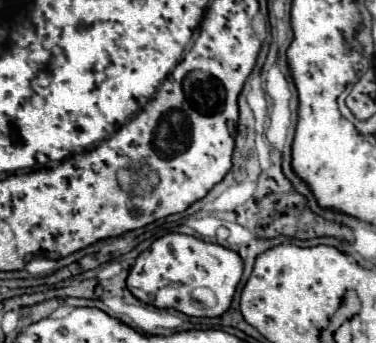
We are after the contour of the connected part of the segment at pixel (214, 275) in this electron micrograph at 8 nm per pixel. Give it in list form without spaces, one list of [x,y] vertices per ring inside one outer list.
[[[173,232],[139,254],[129,272],[127,288],[135,298],[157,308],[173,308],[187,316],[221,316],[231,306],[241,272],[243,260],[237,252]]]

